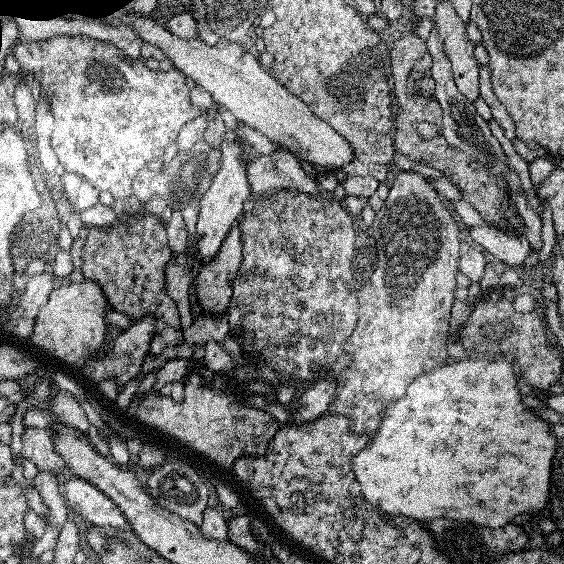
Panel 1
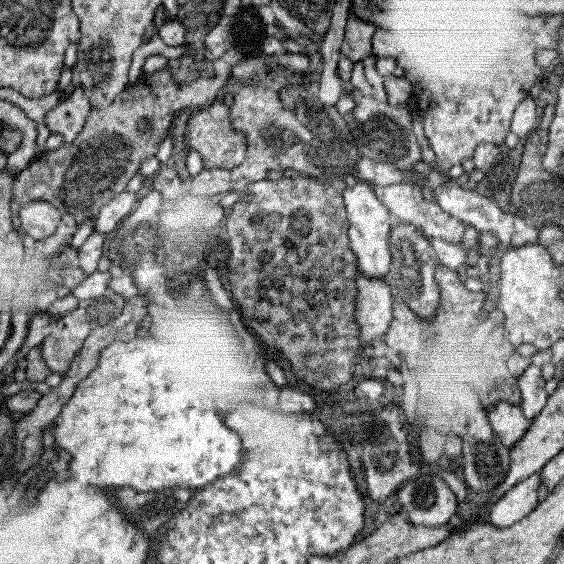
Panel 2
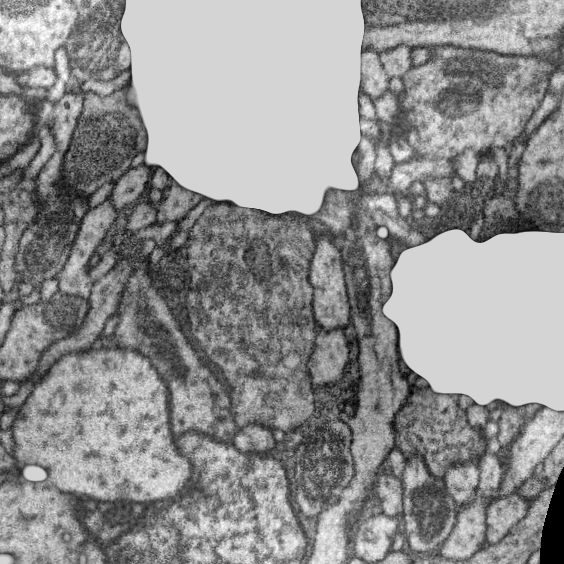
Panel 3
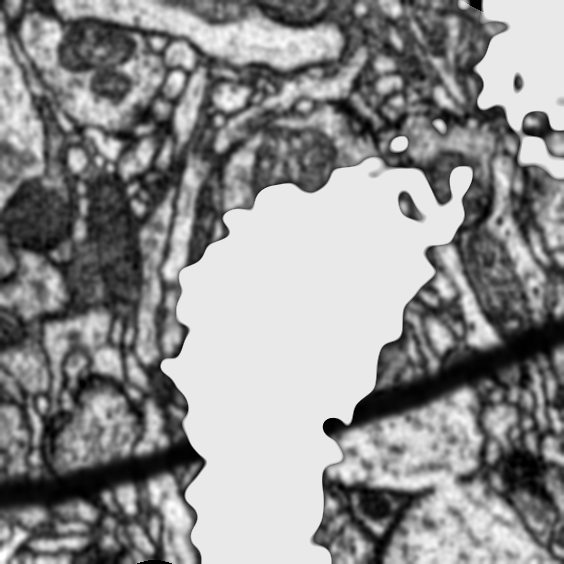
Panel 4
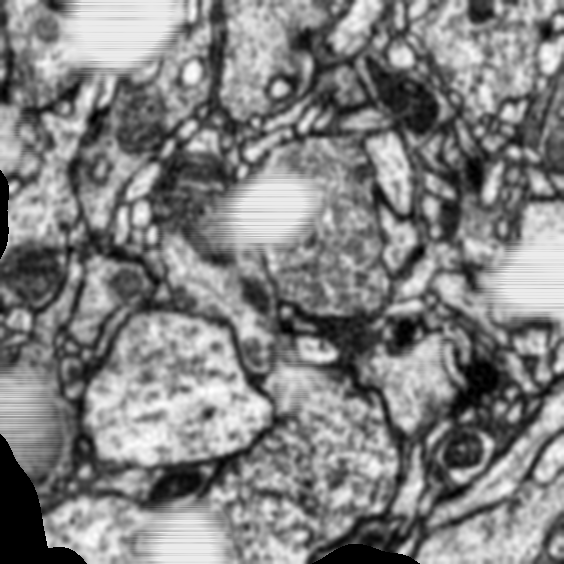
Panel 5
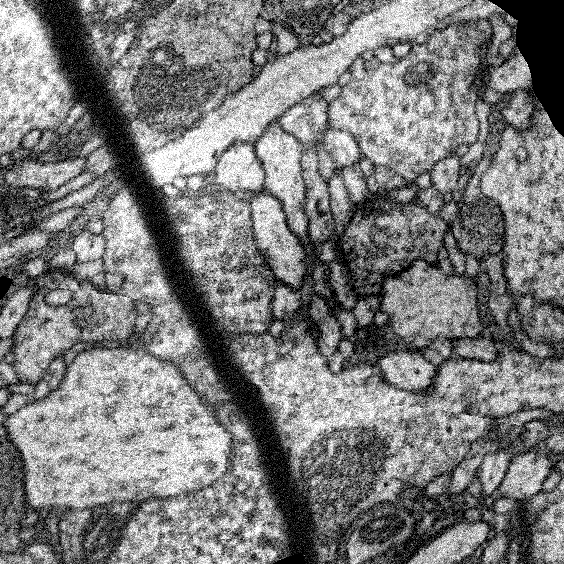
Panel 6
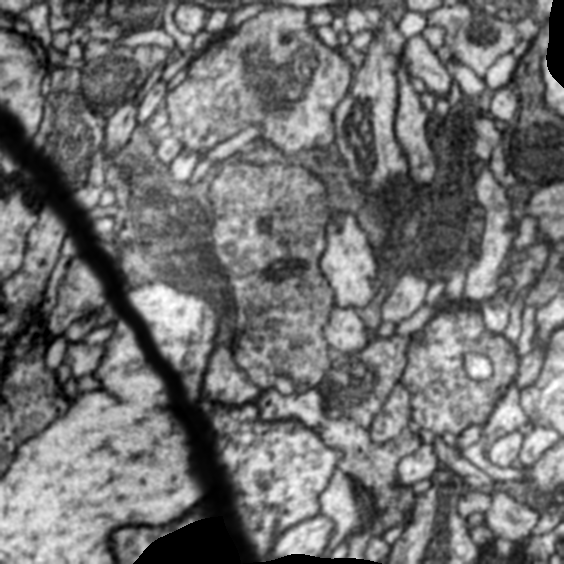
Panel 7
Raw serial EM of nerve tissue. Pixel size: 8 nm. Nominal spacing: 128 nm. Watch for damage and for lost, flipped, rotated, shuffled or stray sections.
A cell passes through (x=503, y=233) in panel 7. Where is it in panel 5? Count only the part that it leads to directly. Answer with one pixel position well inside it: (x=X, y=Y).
(x=562, y=325)

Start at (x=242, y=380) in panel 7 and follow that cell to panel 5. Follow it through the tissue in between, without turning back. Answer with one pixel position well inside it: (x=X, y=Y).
(x=214, y=270)

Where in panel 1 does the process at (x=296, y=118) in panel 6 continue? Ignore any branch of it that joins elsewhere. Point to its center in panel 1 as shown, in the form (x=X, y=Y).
(x=258, y=142)

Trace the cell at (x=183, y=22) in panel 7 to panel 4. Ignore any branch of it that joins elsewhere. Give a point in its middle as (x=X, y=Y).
(x=388, y=84)

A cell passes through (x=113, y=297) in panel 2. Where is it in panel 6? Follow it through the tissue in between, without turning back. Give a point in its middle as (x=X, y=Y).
(x=98, y=313)

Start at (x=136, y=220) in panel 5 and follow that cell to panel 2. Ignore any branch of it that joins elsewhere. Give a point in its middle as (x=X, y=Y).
(x=90, y=254)

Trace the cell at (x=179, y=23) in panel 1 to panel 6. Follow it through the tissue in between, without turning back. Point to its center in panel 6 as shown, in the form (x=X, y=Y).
(x=337, y=25)

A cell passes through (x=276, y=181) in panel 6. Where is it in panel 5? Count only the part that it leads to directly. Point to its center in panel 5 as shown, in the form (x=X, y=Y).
(x=394, y=172)

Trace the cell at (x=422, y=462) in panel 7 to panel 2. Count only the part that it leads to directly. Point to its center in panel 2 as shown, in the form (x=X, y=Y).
(x=427, y=501)

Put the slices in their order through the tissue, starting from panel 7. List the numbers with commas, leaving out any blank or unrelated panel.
7, 4, 3, 2, 5, 1, 6

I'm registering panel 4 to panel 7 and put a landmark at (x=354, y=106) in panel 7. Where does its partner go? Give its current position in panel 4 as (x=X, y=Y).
(x=217, y=172)

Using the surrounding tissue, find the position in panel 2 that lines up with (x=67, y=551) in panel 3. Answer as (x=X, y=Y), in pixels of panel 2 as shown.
(x=134, y=537)

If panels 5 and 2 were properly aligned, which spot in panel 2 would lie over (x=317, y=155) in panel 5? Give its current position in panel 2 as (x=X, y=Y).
(x=287, y=194)

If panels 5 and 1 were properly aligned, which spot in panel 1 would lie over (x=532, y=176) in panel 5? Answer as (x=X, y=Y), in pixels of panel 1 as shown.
(x=63, y=260)

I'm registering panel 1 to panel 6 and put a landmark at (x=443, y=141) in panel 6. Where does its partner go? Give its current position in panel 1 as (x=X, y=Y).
(x=83, y=154)

